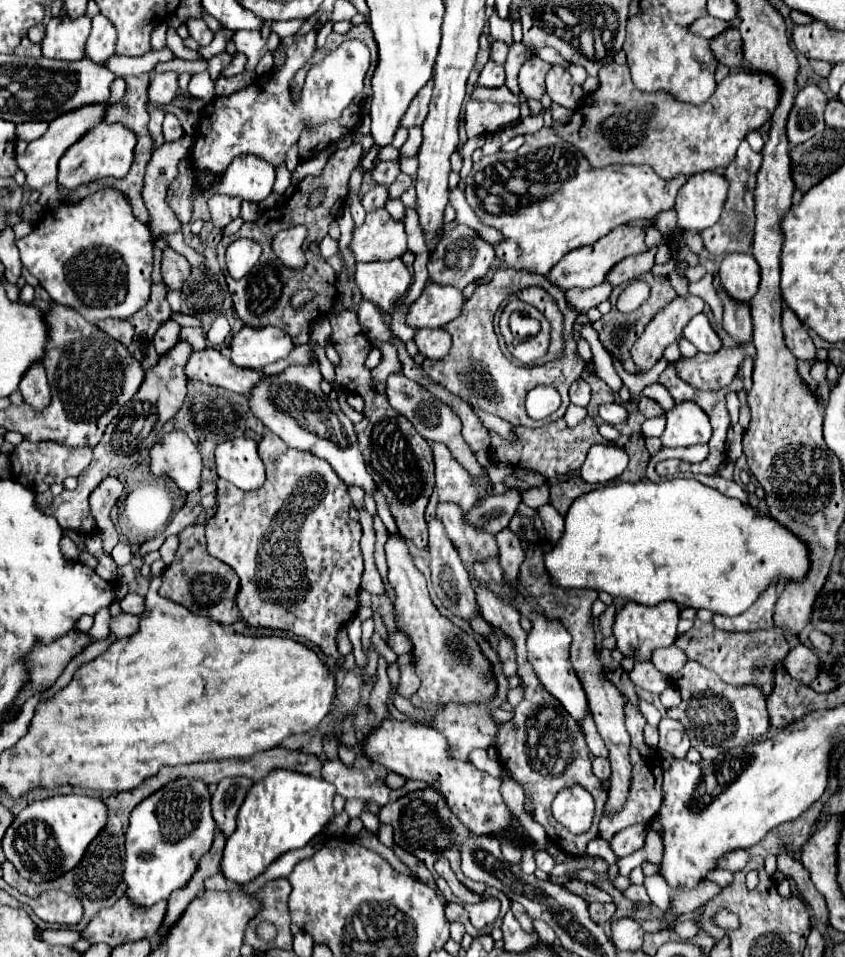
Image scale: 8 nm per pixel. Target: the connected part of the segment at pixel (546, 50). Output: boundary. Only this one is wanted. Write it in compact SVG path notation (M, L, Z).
M544 47L541 49L531 49L533 54L539 55L543 60L547 61L548 63L559 64L565 68L568 68L570 63L563 59L558 51L551 47Z

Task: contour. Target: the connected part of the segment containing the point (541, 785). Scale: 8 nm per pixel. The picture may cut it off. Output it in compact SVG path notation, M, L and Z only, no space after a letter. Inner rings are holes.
M473 585L473 589L477 593L477 603L481 607L483 619L491 627L499 629L503 635L507 635L515 641L517 677L525 691L523 701L513 709L511 721L501 723L497 729L495 749L497 749L499 761L501 761L503 769L523 787L525 795L531 797L531 801L533 801L531 817L545 827L545 833L551 839L551 843L565 849L565 853L583 853L587 843L599 835L598 825L603 815L605 801L607 801L607 793L603 791L601 781L597 777L593 777L593 771L591 771L593 755L585 743L585 735L583 735L579 723L565 711L565 707L561 707L561 703L541 685L531 663L527 661L527 649L525 649L527 633L519 625L517 611L501 605L501 599L497 599L497 595L493 595L491 591L481 591L481 587L477 587L477 585ZM571 783L581 783L593 795L595 802L593 825L589 831L585 831L581 835L573 835L573 833L565 831L565 827L559 825L555 821L555 817L551 815L551 803L553 803L555 795Z

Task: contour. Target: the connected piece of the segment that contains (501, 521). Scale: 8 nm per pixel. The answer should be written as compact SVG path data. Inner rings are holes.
M509 489L503 495L491 495L469 511L469 521L475 527L487 529L489 533L499 533L513 519L519 503L521 493L517 489Z

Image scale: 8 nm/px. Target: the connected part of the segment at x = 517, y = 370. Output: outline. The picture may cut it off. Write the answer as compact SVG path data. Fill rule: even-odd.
M499 271L495 273L493 281L487 285L481 285L475 289L475 293L463 303L461 315L449 321L443 329L451 335L451 349L445 357L441 359L425 359L423 369L429 377L445 385L451 393L461 397L465 403L475 405L487 413L493 413L511 425L525 425L525 427L543 427L543 423L549 423L549 419L559 419L565 415L569 407L569 387L573 381L581 377L581 369L577 371L577 341L571 345L571 337L567 337L567 347L565 347L565 357L547 363L543 367L517 367L511 361L505 359L505 355L499 349L495 331L493 331L493 317L497 307L519 287L531 279L531 277L541 277L541 275L517 275L517 271ZM537 385L553 385L561 393L561 407L549 415L545 421L533 421L527 411L525 411L525 395L529 389Z

